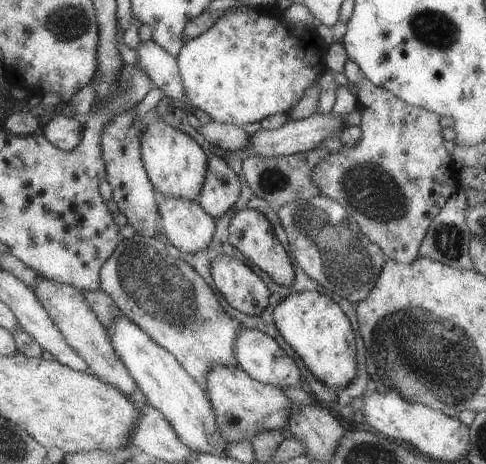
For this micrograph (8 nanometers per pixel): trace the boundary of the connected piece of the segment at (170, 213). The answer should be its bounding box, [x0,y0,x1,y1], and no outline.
[158,195,215,254]

